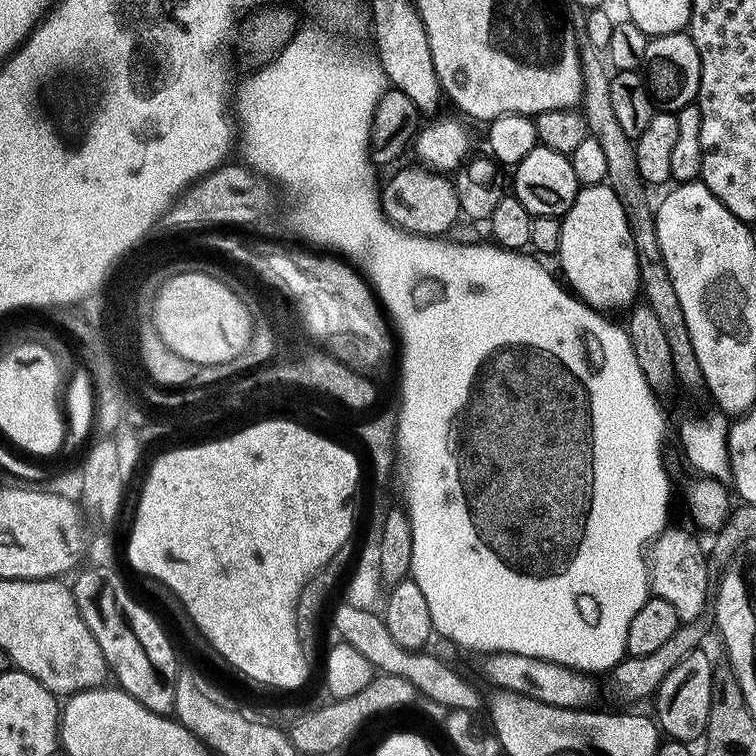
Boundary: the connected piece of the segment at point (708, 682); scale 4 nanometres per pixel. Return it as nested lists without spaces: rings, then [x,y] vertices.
[[[697,650],[686,655],[678,666],[670,670],[662,679],[660,688],[654,695],[656,712],[654,719],[665,737],[685,742],[698,741],[705,735],[707,719],[710,718],[712,677],[714,664],[704,650]]]

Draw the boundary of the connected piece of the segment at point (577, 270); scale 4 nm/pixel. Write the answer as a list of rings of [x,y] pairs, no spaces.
[[[607,183],[581,187],[572,209],[564,213],[560,225],[562,238],[558,261],[567,287],[597,310],[627,309],[635,305],[642,292],[640,271],[632,245],[632,231],[622,202],[618,202],[618,194],[614,194]]]

